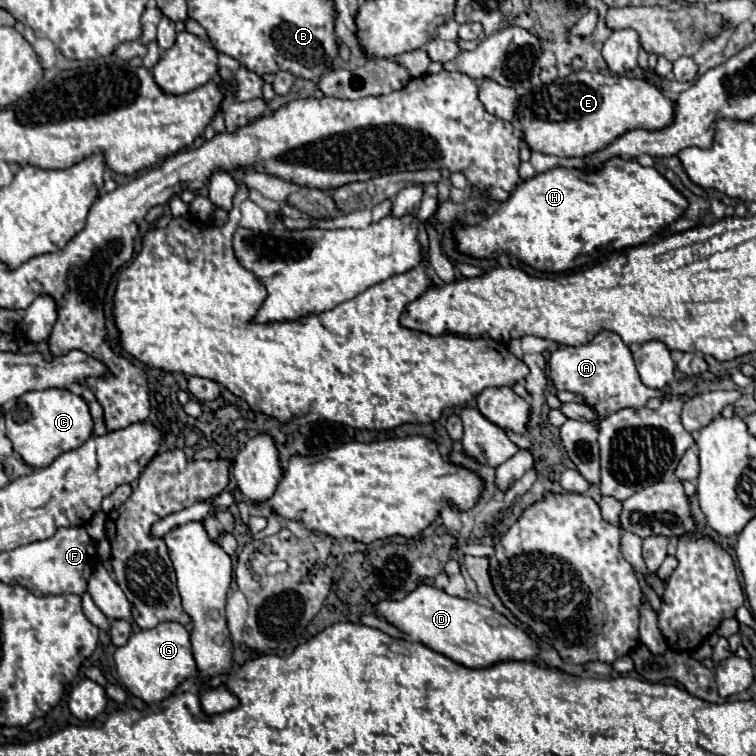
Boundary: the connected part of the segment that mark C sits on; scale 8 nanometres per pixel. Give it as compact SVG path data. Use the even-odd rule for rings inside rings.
M63 388L25 392L5 414L5 422L7 438L13 442L13 450L33 468L49 466L59 454L79 448L93 432L93 418L87 402Z

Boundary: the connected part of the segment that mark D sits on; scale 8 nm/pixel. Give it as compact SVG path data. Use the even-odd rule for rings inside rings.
M419 584L403 600L381 600L375 604L375 610L377 616L393 624L409 640L417 640L469 668L487 668L501 660L535 660L535 654L539 652L539 646L523 630L493 608L449 596L429 584ZM489 618L495 618L497 626L491 626Z

